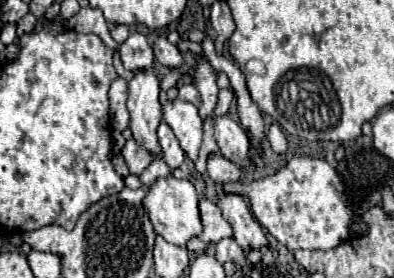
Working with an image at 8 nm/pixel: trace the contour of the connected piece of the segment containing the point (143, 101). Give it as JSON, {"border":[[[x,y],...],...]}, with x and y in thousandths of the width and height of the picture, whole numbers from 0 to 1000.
{"border":[[[350,255],[340,284],[325,291],[325,399],[335,493],[391,565],[411,565],[411,536],[396,493],[396,464],[411,435],[401,327],[401,284],[391,263]]]}

